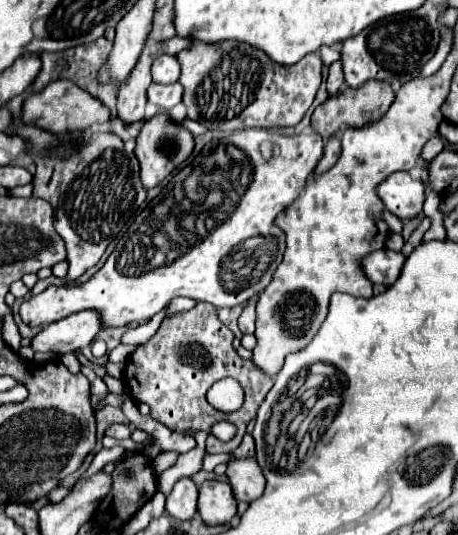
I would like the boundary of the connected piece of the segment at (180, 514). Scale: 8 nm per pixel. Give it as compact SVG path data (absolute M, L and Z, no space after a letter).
M179 479L167 497L167 513L175 519L191 519L197 513L197 485L193 479Z

